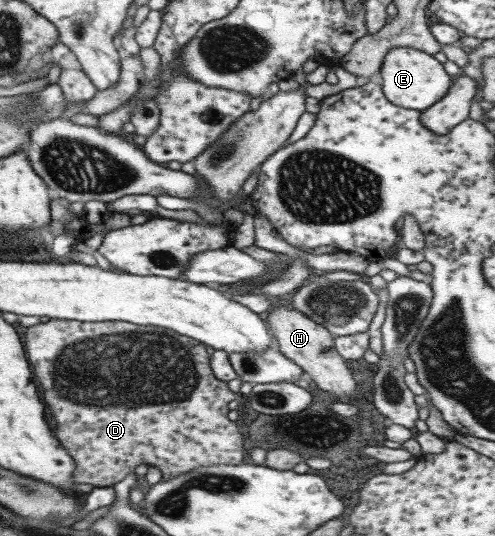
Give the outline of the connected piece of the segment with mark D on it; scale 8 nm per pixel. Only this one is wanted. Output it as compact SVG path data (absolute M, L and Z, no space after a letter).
M49 318L46 322L26 328L23 346L25 346L25 356L29 360L31 372L37 380L37 384L41 386L43 402L55 420L55 439L59 441L59 445L65 449L67 455L73 459L75 466L73 483L90 484L98 488L112 488L117 482L127 477L139 464L145 464L147 469L156 468L161 474L161 481L167 481L183 473L189 473L199 466L213 466L214 464L235 466L243 460L243 438L237 432L235 422L227 420L229 412L227 404L235 398L235 393L229 390L226 382L214 378L210 369L210 356L205 351L205 345L200 342L157 325L139 326L131 324L129 321L81 322Z

